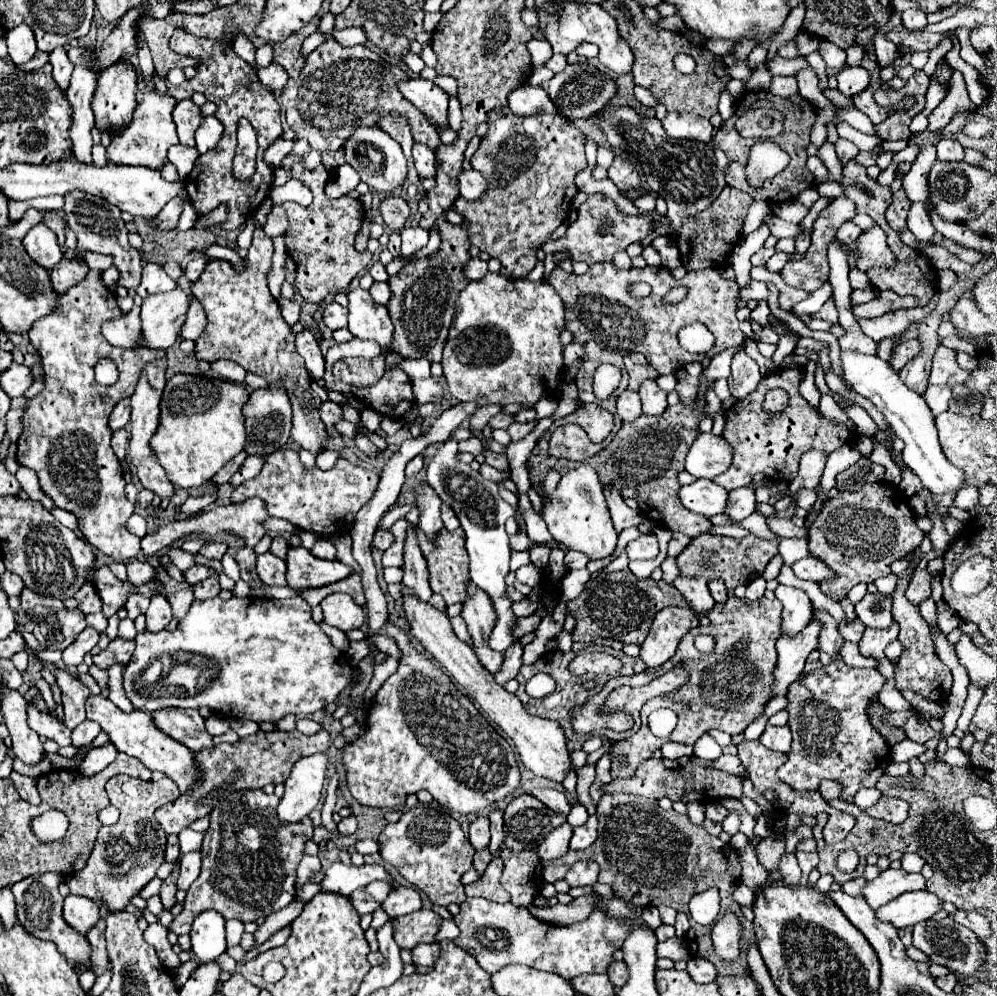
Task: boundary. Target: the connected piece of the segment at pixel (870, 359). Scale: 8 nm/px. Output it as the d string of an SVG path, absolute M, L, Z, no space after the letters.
M840 351L842 361L842 373L844 381L862 397L870 399L884 415L890 427L894 429L896 437L900 437L906 447L902 451L902 461L922 479L924 487L932 493L954 493L954 505L966 511L972 511L978 505L978 489L964 485L964 473L954 467L942 453L942 447L938 443L934 415L926 401L910 391L898 377L898 373L882 361L878 355L864 355L858 351Z

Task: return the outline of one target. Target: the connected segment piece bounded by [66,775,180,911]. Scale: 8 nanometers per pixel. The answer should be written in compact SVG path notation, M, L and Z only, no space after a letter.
M116 775L106 783L106 793L110 805L120 811L120 819L112 827L100 827L98 839L94 843L92 855L86 867L68 877L70 893L86 895L100 903L104 899L110 911L122 911L134 895L156 875L156 869L164 863L166 833L154 817L154 811L162 803L172 803L178 799L178 789L170 779L160 781L140 781L128 775Z

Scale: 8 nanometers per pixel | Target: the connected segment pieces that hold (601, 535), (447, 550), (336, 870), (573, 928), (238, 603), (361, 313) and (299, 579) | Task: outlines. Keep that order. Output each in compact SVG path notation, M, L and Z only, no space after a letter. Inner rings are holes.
M580 465L566 475L560 477L560 483L552 493L546 493L544 489L538 491L542 499L540 517L548 525L550 535L558 541L568 545L574 551L586 553L590 559L606 559L616 547L618 533L610 521L608 505L604 501L602 483L598 479L598 473L590 465Z
M416 527L416 537L418 537L420 551L422 551L424 559L428 561L432 591L440 593L448 605L450 603L462 603L462 599L466 599L466 585L470 581L470 577L468 577L468 553L466 553L466 547L464 547L464 531L462 531L462 527L458 527L454 531L442 529L440 535L436 535L436 539L430 539L430 541Z
M334 863L324 871L324 879L320 881L322 891L332 891L332 893L340 893L344 897L350 897L350 893L362 885L368 885L376 879L382 881L390 881L390 875L378 867L378 865L342 865L342 863Z
M482 897L466 899L460 905L460 913L454 917L454 923L460 929L454 943L468 951L484 971L496 973L510 963L520 963L540 971L558 973L564 979L582 973L606 973L614 951L624 943L630 931L614 919L606 919L598 907L586 921L558 927L534 919L530 911L514 907L512 903L500 905Z
M220 597L192 601L184 619L180 619L176 631L138 633L136 649L130 663L124 669L124 691L134 709L148 713L180 707L200 709L208 707L212 713L226 719L250 719L256 723L278 721L284 715L310 715L330 705L352 677L348 657L338 651L326 633L312 621L310 605L302 597L292 599L254 599L232 597L222 601ZM190 665L206 667L208 675L190 675Z
M350 289L348 297L348 331L358 339L374 339L382 349L388 349L392 341L392 321L384 305L372 303L366 289Z
M290 547L286 557L286 581L294 589L310 589L346 579L354 569L340 561L324 561L314 557L306 547Z

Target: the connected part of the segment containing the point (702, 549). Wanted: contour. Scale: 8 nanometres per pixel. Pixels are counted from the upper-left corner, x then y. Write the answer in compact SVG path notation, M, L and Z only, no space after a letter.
M702 533L678 555L678 569L682 575L702 575L706 579L722 579L728 589L734 589L738 585L748 585L756 577L762 575L768 561L778 555L778 543L776 541L764 541L756 535L748 535L744 539L732 539L726 535L708 535Z

